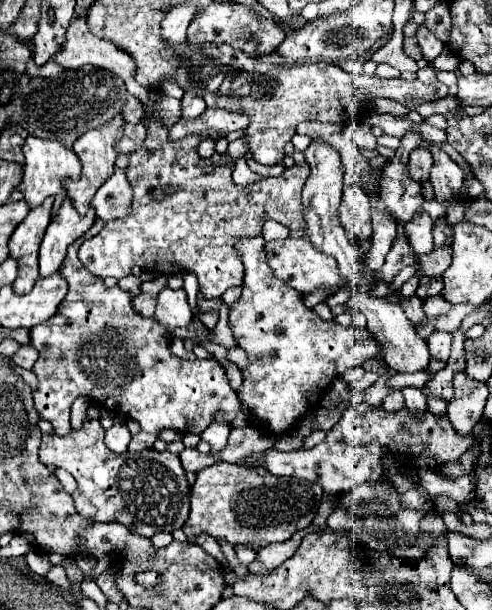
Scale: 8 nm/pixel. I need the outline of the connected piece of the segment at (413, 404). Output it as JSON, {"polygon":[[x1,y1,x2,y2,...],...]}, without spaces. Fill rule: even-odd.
{"polygon":[[406,387,406,389,402,389,402,395,406,399,406,409,410,409,412,413,426,413,428,399,426,399,426,395,420,389]]}

